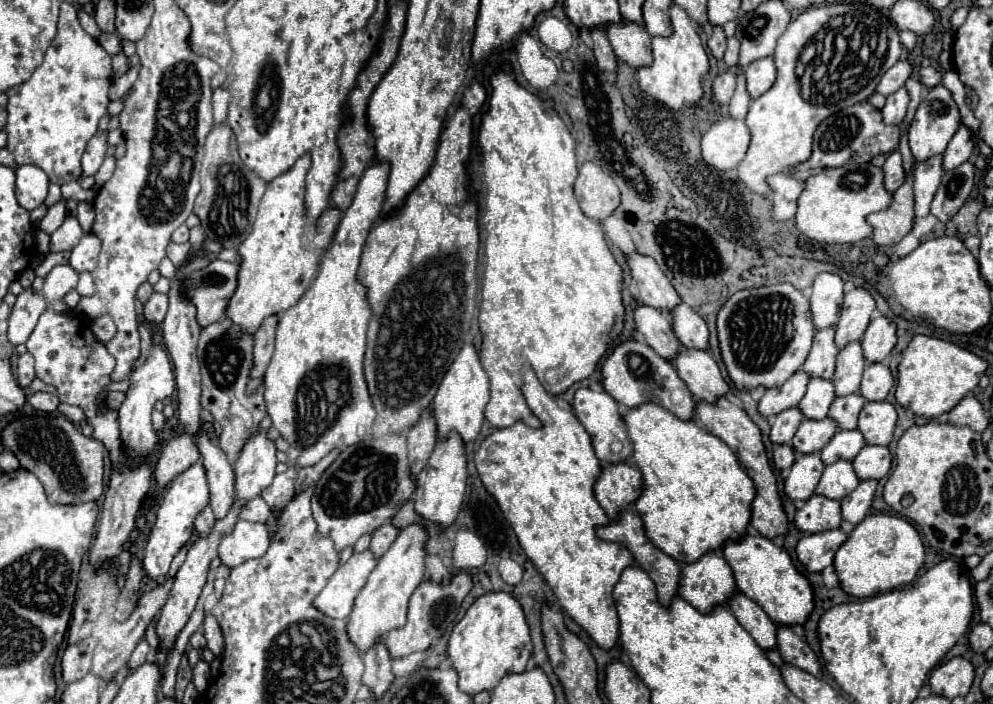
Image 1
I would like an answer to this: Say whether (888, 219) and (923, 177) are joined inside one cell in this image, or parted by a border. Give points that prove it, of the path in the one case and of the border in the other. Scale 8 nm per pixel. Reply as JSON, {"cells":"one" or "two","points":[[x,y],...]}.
{"cells":"two","points":[[915,167],[915,172],[913,173],[913,193],[916,220]]}

